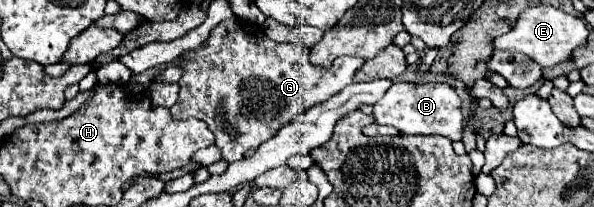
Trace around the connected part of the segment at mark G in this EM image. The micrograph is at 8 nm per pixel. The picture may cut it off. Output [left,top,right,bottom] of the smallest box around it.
[169,17,365,163]

